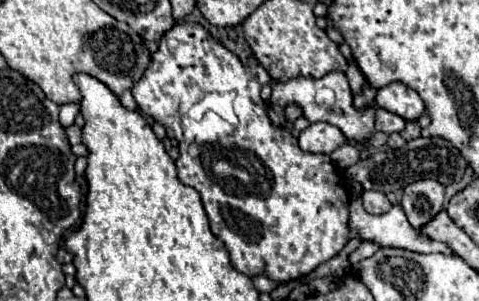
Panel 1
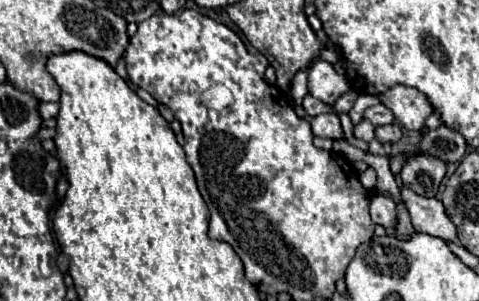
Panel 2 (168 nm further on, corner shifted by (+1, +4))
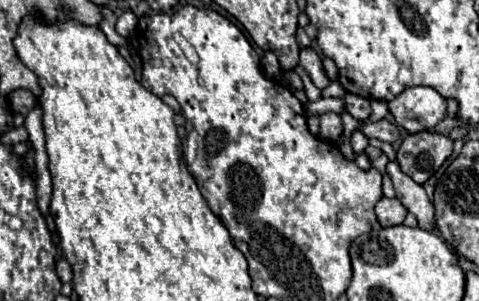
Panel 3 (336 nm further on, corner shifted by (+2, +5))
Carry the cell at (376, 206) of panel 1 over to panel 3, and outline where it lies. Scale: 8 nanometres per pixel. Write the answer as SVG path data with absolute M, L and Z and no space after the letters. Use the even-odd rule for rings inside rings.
M383 197L375 205L375 213L377 213L377 219L383 227L391 227L391 225L401 225L403 223L403 219L407 215L407 209L401 205L401 201L397 197L393 197L393 199Z

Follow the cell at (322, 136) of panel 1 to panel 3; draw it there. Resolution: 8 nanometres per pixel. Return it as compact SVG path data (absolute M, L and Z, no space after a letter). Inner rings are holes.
M323 113L321 115L321 129L319 129L319 137L325 141L337 141L341 137L343 125L341 125L341 117L337 113Z

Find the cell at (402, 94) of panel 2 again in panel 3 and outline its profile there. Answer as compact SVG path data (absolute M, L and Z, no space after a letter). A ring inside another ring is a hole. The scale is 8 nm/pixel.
M409 87L389 101L389 111L397 125L405 127L409 133L419 133L433 129L445 119L447 101L431 87Z

